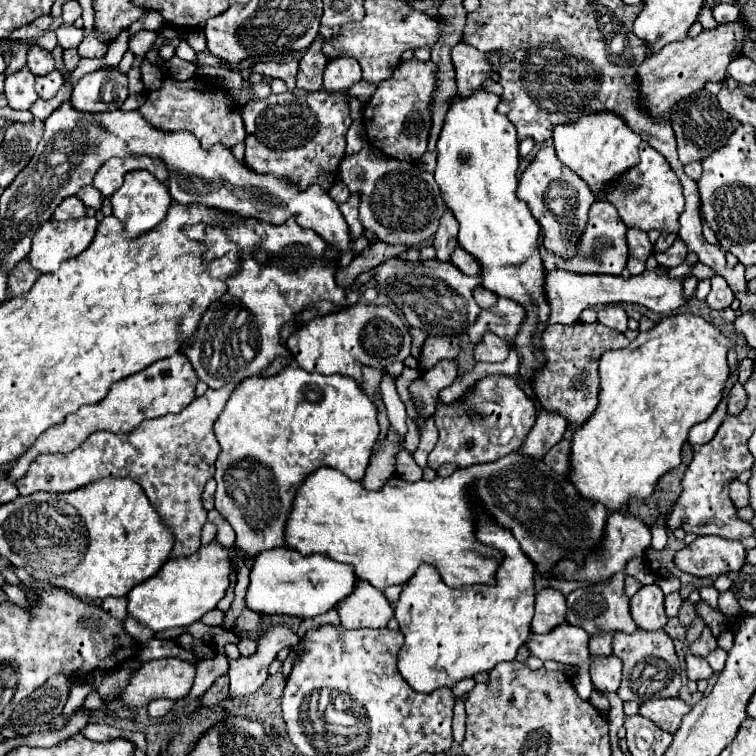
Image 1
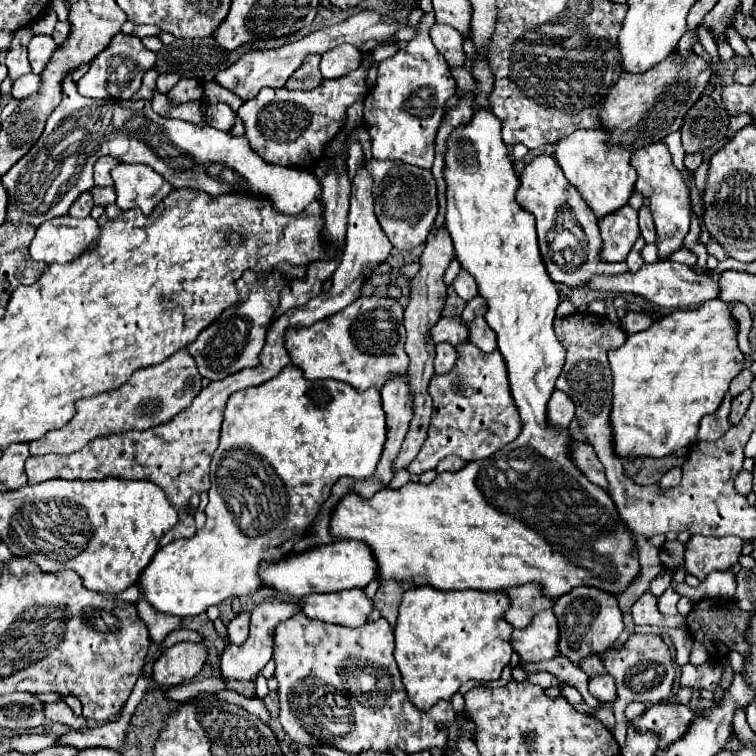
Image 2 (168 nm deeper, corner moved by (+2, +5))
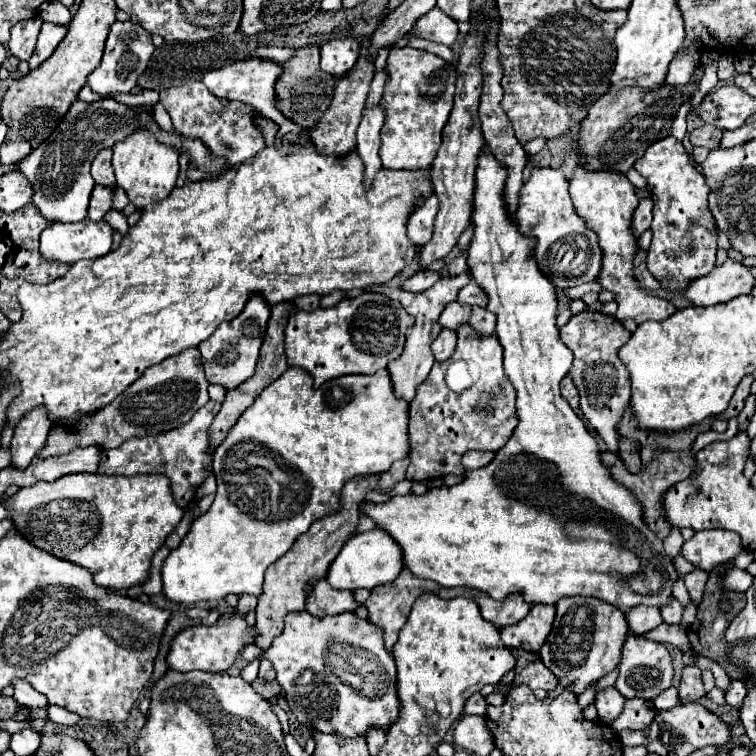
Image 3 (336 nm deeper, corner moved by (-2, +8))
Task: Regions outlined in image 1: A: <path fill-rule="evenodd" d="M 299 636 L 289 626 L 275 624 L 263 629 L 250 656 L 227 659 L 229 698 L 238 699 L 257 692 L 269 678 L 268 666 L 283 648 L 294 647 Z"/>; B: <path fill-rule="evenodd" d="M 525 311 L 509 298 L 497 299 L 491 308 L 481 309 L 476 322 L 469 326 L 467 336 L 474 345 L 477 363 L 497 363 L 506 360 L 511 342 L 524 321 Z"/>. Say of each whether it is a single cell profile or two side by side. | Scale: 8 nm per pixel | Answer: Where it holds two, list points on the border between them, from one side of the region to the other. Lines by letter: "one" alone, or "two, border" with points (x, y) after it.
A: one
B: two, border (474, 345), (486, 331), (492, 331), (510, 345)

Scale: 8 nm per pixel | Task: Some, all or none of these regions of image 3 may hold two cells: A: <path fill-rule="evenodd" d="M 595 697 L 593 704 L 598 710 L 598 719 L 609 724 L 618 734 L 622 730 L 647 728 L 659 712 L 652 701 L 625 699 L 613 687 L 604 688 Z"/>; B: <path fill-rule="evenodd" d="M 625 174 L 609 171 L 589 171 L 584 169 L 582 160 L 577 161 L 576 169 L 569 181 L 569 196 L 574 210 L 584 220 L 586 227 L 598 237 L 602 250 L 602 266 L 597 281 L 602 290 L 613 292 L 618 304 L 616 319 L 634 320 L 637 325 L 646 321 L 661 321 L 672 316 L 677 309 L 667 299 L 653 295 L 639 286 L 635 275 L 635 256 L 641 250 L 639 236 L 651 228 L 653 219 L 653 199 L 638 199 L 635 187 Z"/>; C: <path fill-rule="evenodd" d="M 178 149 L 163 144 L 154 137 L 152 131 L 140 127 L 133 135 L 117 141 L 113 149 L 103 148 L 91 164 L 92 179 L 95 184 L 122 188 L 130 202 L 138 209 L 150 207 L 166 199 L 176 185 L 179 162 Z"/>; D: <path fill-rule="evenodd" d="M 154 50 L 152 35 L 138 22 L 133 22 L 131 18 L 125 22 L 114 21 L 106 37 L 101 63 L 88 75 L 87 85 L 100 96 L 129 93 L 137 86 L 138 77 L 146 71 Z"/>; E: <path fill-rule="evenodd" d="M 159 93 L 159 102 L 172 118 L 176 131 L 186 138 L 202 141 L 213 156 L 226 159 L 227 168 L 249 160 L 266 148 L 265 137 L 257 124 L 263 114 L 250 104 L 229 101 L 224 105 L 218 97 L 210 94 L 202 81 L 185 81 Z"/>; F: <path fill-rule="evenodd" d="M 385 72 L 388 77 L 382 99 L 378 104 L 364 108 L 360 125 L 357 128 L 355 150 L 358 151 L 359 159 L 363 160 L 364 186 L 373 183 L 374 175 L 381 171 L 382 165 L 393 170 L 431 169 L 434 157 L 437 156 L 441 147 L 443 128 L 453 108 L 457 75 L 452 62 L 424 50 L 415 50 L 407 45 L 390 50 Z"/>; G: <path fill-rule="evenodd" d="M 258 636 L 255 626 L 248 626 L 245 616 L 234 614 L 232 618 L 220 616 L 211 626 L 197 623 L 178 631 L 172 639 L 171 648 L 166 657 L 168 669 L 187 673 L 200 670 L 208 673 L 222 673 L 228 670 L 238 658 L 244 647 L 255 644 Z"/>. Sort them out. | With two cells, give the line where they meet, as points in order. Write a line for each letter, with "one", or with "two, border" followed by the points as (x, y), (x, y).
A: two, border (625, 699), (621, 712), (608, 723)
B: two, border (640, 200), (630, 220), (632, 232), (638, 237)
C: two, border (113, 149), (111, 166), (117, 184)
D: one
E: one
F: two, border (380, 102), (385, 114), (378, 148), (382, 164)
G: one

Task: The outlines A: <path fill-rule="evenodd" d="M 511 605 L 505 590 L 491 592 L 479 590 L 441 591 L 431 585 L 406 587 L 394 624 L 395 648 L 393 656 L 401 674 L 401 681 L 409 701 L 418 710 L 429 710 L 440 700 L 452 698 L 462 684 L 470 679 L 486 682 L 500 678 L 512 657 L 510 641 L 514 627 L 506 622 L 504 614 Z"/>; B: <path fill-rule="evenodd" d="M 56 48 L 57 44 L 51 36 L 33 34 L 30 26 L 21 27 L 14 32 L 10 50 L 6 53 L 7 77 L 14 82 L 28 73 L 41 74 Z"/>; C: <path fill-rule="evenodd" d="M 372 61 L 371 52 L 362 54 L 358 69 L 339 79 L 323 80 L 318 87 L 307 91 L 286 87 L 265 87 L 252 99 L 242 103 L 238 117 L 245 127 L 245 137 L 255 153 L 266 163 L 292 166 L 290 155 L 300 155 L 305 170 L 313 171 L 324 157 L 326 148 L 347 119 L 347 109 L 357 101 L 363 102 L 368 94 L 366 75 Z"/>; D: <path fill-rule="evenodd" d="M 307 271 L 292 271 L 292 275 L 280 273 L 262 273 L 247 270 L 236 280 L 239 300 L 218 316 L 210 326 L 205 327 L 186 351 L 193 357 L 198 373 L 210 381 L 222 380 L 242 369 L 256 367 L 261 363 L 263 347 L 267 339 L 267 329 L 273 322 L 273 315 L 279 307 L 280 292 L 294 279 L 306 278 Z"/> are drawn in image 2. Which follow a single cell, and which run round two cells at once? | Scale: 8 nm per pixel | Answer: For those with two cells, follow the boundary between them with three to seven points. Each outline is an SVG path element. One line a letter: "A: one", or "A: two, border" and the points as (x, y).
A: one
B: two, border (33, 34), (26, 46), (26, 56), (31, 72)
C: one
D: one

